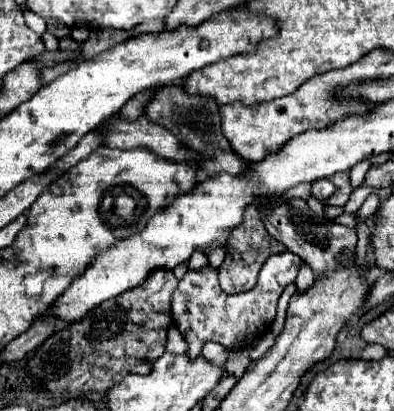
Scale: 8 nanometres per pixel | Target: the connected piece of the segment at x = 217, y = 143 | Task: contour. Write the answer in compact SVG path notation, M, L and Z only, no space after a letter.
M171 85L171 87L163 87L163 89L157 91L153 101L147 105L145 115L151 121L167 127L189 149L195 149L195 151L207 155L209 159L203 161L203 171L207 175L217 175L219 171L227 171L231 175L239 175L241 171L247 169L247 163L239 155L233 153L231 145L227 143L227 139L221 133L219 105L215 103L215 99L203 97L203 95L189 95L189 93L183 91L183 87Z

